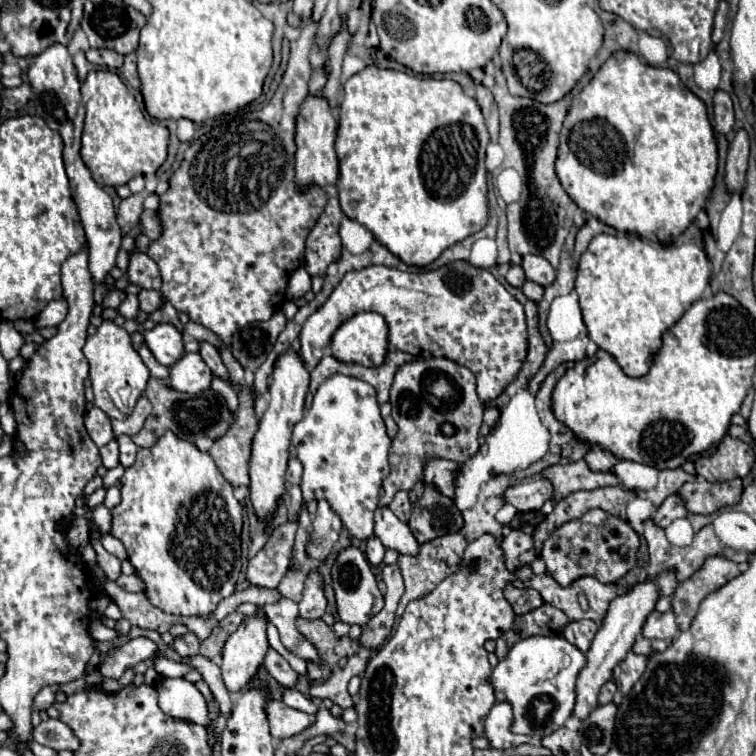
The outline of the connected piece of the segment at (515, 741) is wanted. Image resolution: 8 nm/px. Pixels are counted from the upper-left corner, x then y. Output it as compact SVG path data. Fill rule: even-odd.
M496 703L490 709L488 717L484 719L484 737L488 739L492 749L504 751L530 741L530 737L512 733L510 725L512 725L512 709L508 709L508 703Z

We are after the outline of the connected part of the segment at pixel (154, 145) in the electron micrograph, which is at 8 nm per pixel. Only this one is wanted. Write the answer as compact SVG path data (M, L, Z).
M92 71L82 83L82 101L86 107L86 119L84 119L84 133L82 133L82 147L80 155L84 165L90 169L94 181L100 187L120 187L126 185L136 175L148 175L156 173L158 167L166 159L166 147L168 147L168 129L156 119L149 120L142 115L140 107L136 105L134 97L130 95L128 87L122 83L122 79L112 71Z

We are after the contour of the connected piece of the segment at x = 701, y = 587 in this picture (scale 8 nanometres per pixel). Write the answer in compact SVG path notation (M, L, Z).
M710 557L700 571L696 571L688 581L684 581L684 585L676 587L672 611L694 617L706 595L718 591L738 575L740 569L736 563L724 561L724 557Z

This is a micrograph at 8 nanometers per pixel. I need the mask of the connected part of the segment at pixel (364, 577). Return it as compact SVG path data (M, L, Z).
M354 545L346 547L336 557L336 561L332 565L332 587L334 587L334 595L336 595L336 605L338 605L338 617L344 623L350 623L350 625L356 623L356 625L364 627L370 621L370 617L374 617L384 607L384 599L378 589L376 577L368 565L368 559Z

